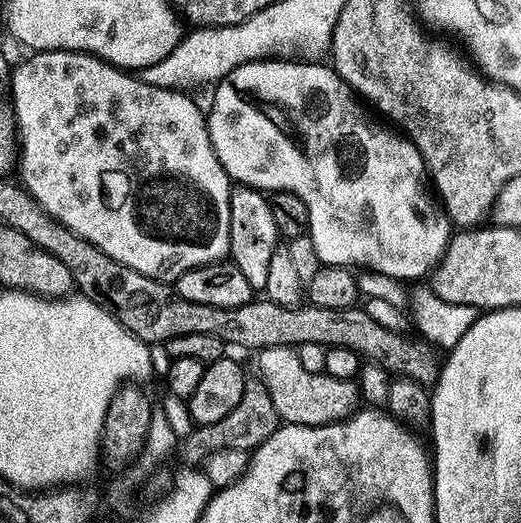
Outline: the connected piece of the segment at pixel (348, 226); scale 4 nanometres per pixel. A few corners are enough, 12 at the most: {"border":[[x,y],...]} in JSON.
{"border":[[265,58],[208,108],[231,181],[294,193],[323,265],[401,282],[449,217],[333,67]]}

